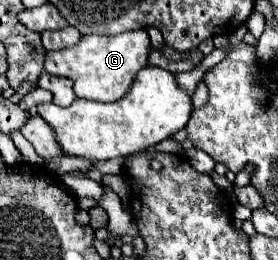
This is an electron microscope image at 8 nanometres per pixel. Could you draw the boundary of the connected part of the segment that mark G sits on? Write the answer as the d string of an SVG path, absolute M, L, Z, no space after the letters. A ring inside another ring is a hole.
M142 29L126 31L116 37L84 35L74 47L46 53L46 71L52 75L62 75L72 79L76 95L82 99L112 103L128 93L132 81L136 79L136 73L148 65L150 51L152 51L150 37Z

